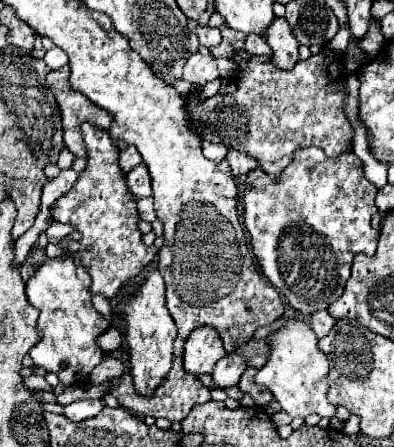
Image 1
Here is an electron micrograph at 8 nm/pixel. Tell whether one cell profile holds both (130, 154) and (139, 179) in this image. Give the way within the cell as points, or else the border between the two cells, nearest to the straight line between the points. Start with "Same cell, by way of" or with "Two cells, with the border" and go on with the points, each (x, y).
Two cells, with the border (125, 174), (143, 162)

